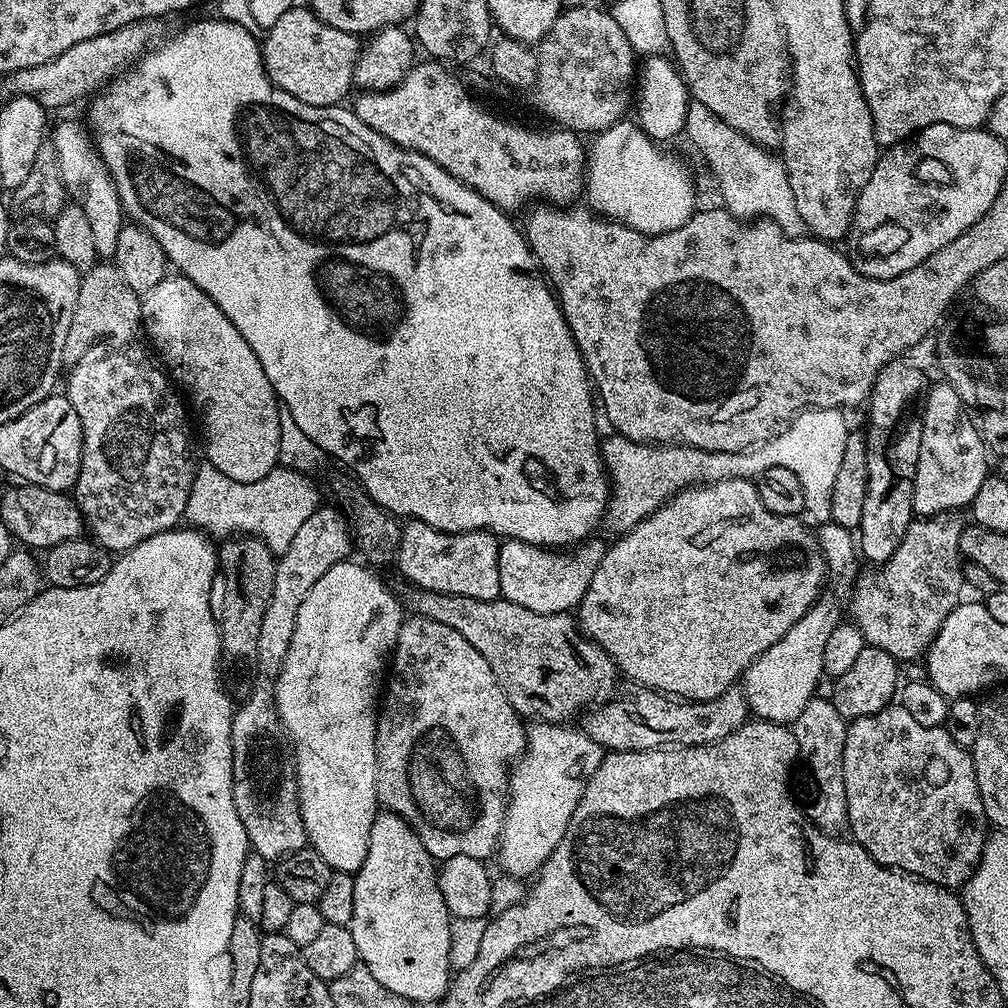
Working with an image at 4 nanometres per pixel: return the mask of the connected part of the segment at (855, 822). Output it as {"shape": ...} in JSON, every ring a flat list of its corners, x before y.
{"shape":[[893,702,888,707,878,710,878,714,870,714,866,718,858,718,848,724,846,746,842,750,842,774,846,782,846,806,848,807,847,827,852,828,851,839,861,844,872,857,887,868,896,868,899,872,906,872,910,876,917,876,920,880,929,880,945,890,960,890,968,883,980,861,984,849,986,831,989,827,988,819,984,817,982,798,976,781,976,771,972,761,972,753,967,748,958,746,954,738,950,738,947,727,931,728,920,725,906,710,904,705]]}

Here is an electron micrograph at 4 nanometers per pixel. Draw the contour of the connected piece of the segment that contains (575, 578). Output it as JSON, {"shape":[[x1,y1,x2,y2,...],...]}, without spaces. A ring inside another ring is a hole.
{"shape":[[589,538,575,549,573,556,564,556,563,551,539,548,536,544,527,544,521,540,505,539,498,554,498,582,500,595,505,600,514,602,518,606,526,606,526,610,534,610,534,614,554,614,555,612,571,613,579,605,581,598,586,594,590,578,594,570,604,557,605,541]]}

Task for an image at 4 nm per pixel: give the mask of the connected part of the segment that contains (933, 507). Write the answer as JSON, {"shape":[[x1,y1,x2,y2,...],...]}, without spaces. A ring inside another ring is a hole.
{"shape":[[951,383,936,384,927,389,928,401,922,414,922,443,918,455,912,495,913,513,922,518,956,512,958,508,969,507,978,489,982,486,990,468,990,459,984,440,977,432,968,411,958,398]]}

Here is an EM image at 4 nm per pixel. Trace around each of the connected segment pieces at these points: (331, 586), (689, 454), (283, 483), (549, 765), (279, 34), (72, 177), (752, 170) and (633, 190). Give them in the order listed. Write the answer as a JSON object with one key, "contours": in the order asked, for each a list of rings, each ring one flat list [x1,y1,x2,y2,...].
{"contours":[[[351,559,340,564,330,566,314,586,310,586,310,594,298,606,298,622,294,626,294,638,290,642,290,650,282,662,282,670,276,678,276,709,280,721,284,723,284,731,292,742,296,758,296,781,300,791,300,813,302,822,306,826,308,844,315,848,318,854,337,872,355,874,360,869,362,862,366,862,366,850,370,846,370,826,374,826,374,818,378,814,378,801,376,799,376,721,378,719,378,701,382,696,382,685,386,680,385,657,396,646,398,630,406,619,405,609,401,601,371,572,360,564,352,564]],[[806,408,796,413,790,423,783,430,776,433,770,440,742,452,707,452,697,448,685,448,675,444,636,444,624,436,608,434,603,437,600,445,600,457,604,460,604,470,610,481,610,495,608,497,607,523,612,523,616,530,632,528,642,518,654,514,654,510,661,508,671,496,690,488,693,484,712,484,715,480,729,480,755,478,762,470,770,470,770,466,782,466,785,470,797,476,802,482,804,495,804,512,816,516,817,525,827,524,832,519,830,514,830,498,834,498,834,481,842,463,842,454,846,451,846,442,850,425,843,411,839,408]],[[204,462,194,474,190,498,186,498,184,520,212,538,232,538,237,534,259,536,272,552,279,554,290,546,302,522,321,507,322,500,312,480,311,475,277,466,258,482,234,482,234,478,226,478,222,470]],[[536,722,527,729,526,747,515,761,508,777,508,790,511,793,508,802,508,813,504,815,504,831,500,833,498,857,505,873,517,878,535,877,544,865,548,856,562,842,568,829,570,818,584,793,588,779,598,770,604,761,606,752,594,738,590,738,579,727,563,724,545,724]],[[293,6,290,10,286,10,286,14,282,14,282,18,278,18,278,22,274,22,272,28,267,29,265,36,268,37,263,37,262,51,266,74,272,83,277,84,282,90,286,90,286,94,294,94,294,98,298,98,298,102,306,102,310,106,331,108,339,105,343,101,340,99,348,91,353,91,352,75,362,47,361,41,356,41,359,40,357,33,338,30,334,26,322,22,316,17,316,13,312,11,311,7]],[[64,120,57,128,55,125,50,132,50,143,58,154,58,170,62,172,62,182,68,191,68,200,82,206,83,213,90,221,90,230,94,230,97,257,112,258,116,254,118,234,126,223,124,208,120,204,116,187,112,185,108,167,96,150,89,129,81,121,80,124,76,120]],[[689,99,688,113,683,135,700,151,708,168,716,172,716,184,720,187,723,207,731,216,739,216,747,222,757,218,772,220,787,236,803,236,806,229,798,206,794,206,794,190,790,190,788,175,784,173,783,159,771,156,759,144,747,140,738,130,726,126,714,110,706,110,702,102]],[[625,118,595,133,591,140,586,148,586,197,593,213,657,236,678,230,697,211,691,170,678,157,663,152,639,124]]]}

